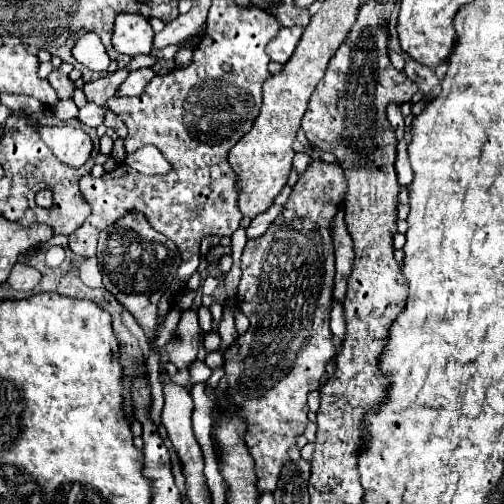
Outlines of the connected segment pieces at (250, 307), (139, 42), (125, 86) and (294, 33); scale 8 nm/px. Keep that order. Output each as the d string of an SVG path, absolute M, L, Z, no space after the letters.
M310 157L310 163L306 167L306 171L300 175L298 183L292 187L292 193L284 205L284 209L280 211L280 215L272 221L272 225L268 227L268 231L262 235L262 237L256 237L256 239L248 239L246 243L246 249L242 253L242 279L240 279L240 285L238 285L238 293L236 293L236 303L240 307L240 311L250 319L250 327L244 335L240 335L224 353L224 375L214 391L216 395L216 403L220 409L224 407L230 407L230 403L234 407L238 407L244 415L244 421L246 421L246 433L244 433L244 443L248 445L248 451L250 455L254 457L254 473L258 477L258 493L264 495L264 493L272 493L276 489L276 483L278 483L278 477L280 477L280 469L290 463L290 457L288 457L288 449L296 445L296 437L304 433L306 425L308 425L308 403L306 403L306 397L310 391L318 389L320 387L320 381L326 373L326 365L336 357L338 349L336 349L336 343L334 343L334 335L330 331L330 311L332 311L332 287L334 287L334 243L332 243L332 219L336 215L336 209L342 205L344 201L344 195L346 195L346 179L344 179L344 173L342 173L342 167L338 167L336 163L326 163L326 161L320 161L316 157Z
M124 13L118 15L114 33L112 33L112 47L124 55L148 55L152 51L154 31L146 19L138 13Z
M136 69L136 71L130 71L126 81L118 87L118 93L116 95L128 95L128 97L134 97L134 95L140 95L146 87L146 83L150 83L150 79L154 77L154 71L152 69Z
M284 27L266 47L266 53L272 61L276 63L286 63L290 59L290 55L294 53L300 37L302 37L302 27Z

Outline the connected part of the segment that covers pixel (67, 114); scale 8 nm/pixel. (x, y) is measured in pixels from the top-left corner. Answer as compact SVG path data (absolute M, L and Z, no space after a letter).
M58 99L52 107L54 115L58 115L58 119L72 119L78 115L78 107L72 99Z

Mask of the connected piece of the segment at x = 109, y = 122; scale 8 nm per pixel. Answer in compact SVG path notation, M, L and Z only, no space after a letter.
M108 111L108 115L106 115L106 121L104 121L104 125L106 127L110 127L110 129L114 129L116 133L118 133L118 137L126 137L126 125L112 113L112 111Z

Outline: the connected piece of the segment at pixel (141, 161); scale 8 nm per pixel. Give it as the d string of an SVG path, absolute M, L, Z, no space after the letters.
M152 145L140 147L134 153L128 153L126 165L130 165L134 171L138 171L142 175L162 175L162 173L170 171L170 163L166 161L166 157Z

